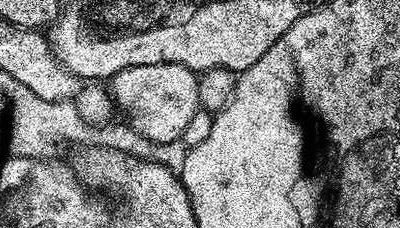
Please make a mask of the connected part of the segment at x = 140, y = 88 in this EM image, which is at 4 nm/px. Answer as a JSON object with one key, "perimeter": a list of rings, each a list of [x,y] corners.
{"perimeter":[[[156,63],[154,66],[134,66],[112,77],[108,89],[113,103],[124,112],[125,121],[138,134],[153,143],[179,141],[187,123],[201,109],[198,102],[197,73],[178,63]]]}

